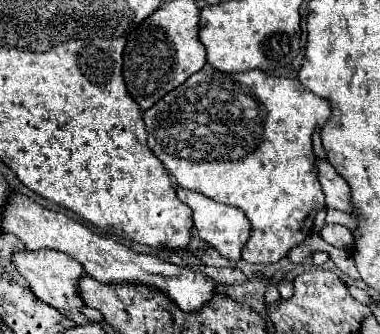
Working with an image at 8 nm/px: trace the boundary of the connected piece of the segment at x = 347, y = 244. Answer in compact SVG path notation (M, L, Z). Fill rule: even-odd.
M326 225L322 229L322 239L326 239L330 245L344 249L348 253L352 253L354 249L354 235L346 225Z

